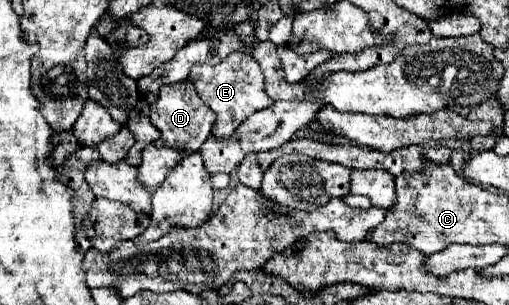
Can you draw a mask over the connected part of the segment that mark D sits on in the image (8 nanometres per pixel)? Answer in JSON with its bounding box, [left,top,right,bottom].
[150,81,214,157]

